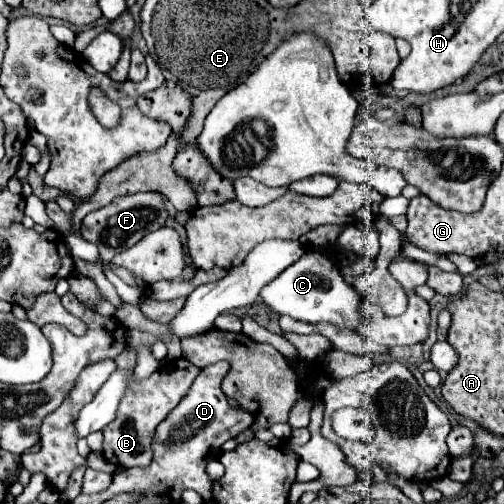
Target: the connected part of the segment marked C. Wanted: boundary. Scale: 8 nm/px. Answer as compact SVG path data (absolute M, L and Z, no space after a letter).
M312 247L298 263L292 263L284 269L272 283L262 289L262 301L276 313L288 315L296 321L318 325L330 323L340 331L358 331L358 323L362 323L362 315L358 315L358 307L362 307L362 299L352 285L348 285L338 267L322 255L320 247Z

